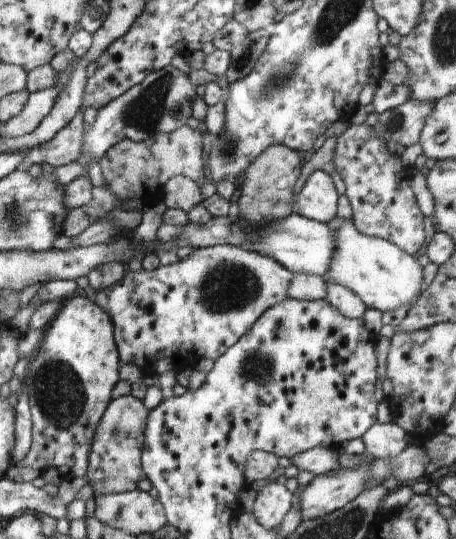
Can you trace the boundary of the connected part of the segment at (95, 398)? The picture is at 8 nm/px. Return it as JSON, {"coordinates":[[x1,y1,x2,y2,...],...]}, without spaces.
{"coordinates":[[71,296,61,304,43,336,22,380,30,401,32,442,29,454,17,466,41,472,52,466,63,478,78,483,86,479,96,426,112,399,112,388,121,380,114,327,110,315,93,299]]}

